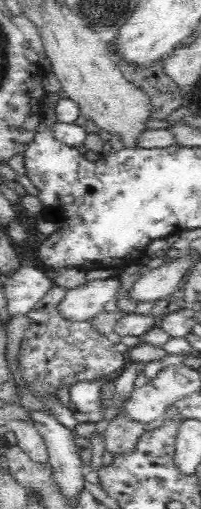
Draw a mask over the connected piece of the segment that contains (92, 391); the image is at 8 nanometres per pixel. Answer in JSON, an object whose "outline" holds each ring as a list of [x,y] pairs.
{"outline":[[[120,372],[103,378],[74,381],[69,388],[69,410],[77,425],[97,425],[105,415],[103,391],[116,381]]]}

